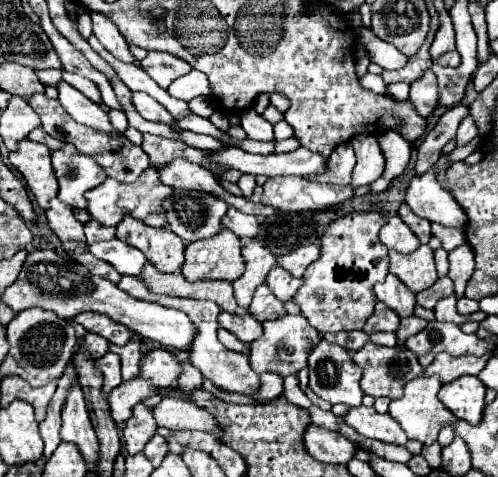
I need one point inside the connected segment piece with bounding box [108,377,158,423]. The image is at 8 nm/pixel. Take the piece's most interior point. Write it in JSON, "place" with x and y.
{"place":[122,400]}

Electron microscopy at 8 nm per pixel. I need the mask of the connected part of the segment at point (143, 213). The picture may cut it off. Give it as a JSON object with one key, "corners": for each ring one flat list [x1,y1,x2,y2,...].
{"corners":[[148,167,148,171,144,171,144,175,140,175,140,179,136,179,136,183,120,183,116,179,106,179,102,185,84,193,84,197,88,199,88,213,102,225,118,225,126,215,130,215,154,229,162,229,168,223,164,219,162,203,170,195,172,195,172,187,164,185,158,179,158,173,154,167]]}

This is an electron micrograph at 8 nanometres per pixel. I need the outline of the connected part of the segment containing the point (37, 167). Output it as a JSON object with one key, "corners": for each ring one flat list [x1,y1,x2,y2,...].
{"corners":[[24,139,20,149,10,153,10,163,22,173,36,203,48,209,48,201,58,195,58,181,50,165,50,149,42,143]]}

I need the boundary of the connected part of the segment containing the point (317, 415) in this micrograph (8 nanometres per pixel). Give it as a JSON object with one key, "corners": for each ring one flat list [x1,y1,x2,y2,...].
{"corners":[[310,407,308,409,308,415,310,415,310,421,312,425,316,427,324,427,328,431,334,431,334,433,340,433,340,427,338,427,338,417,332,413,332,411,322,411,320,407]]}

